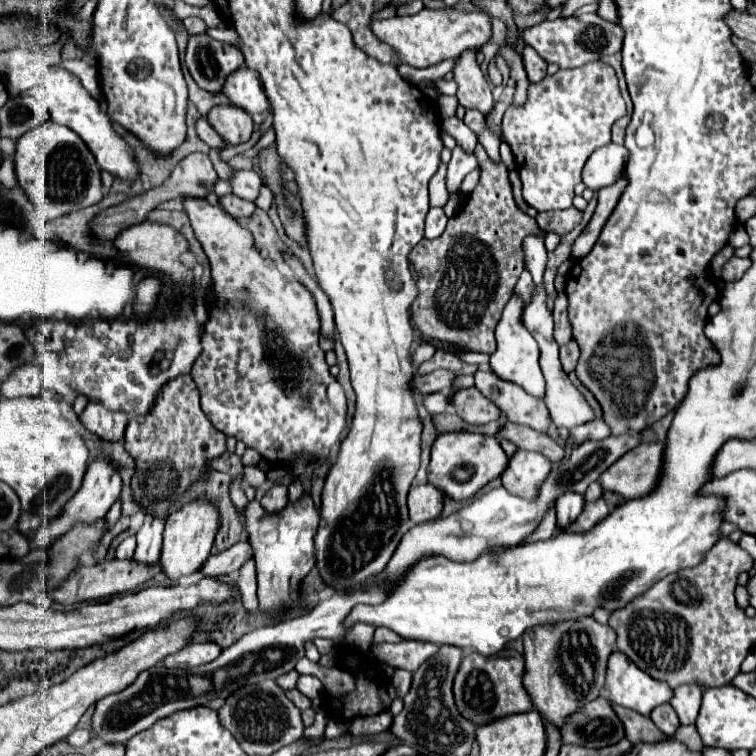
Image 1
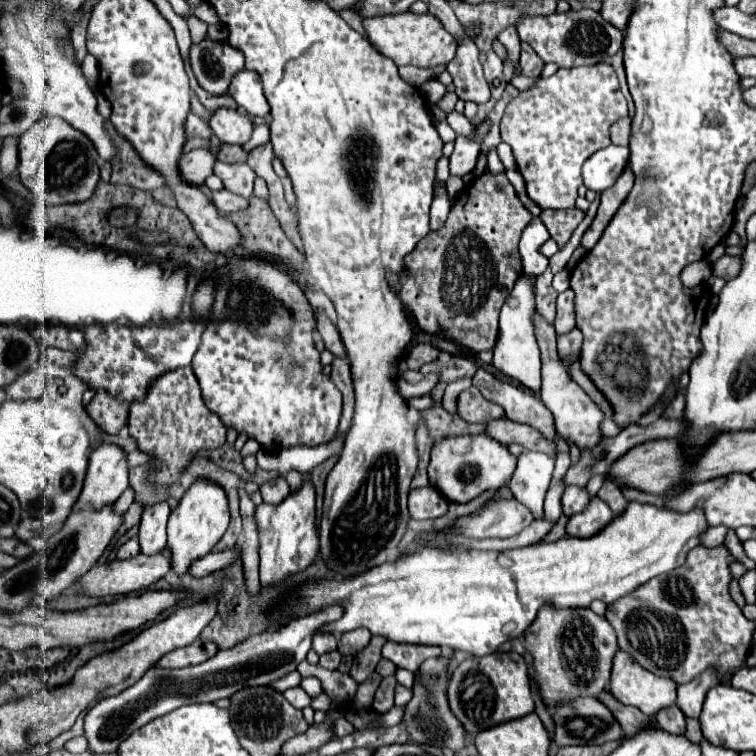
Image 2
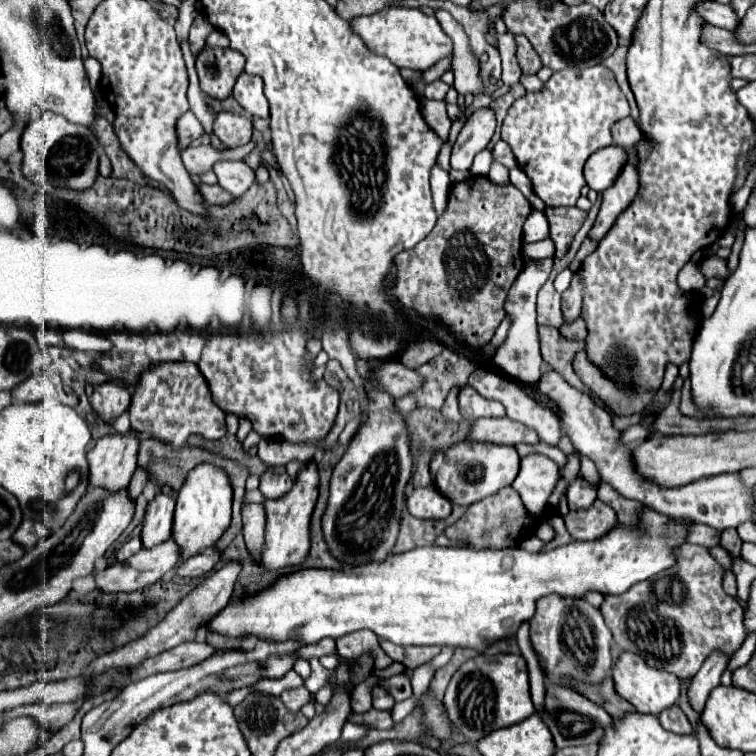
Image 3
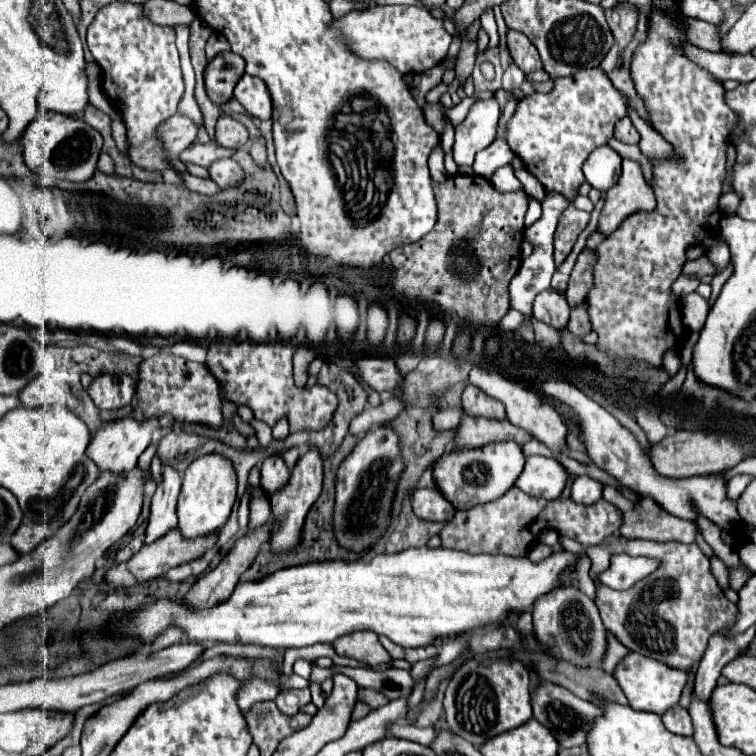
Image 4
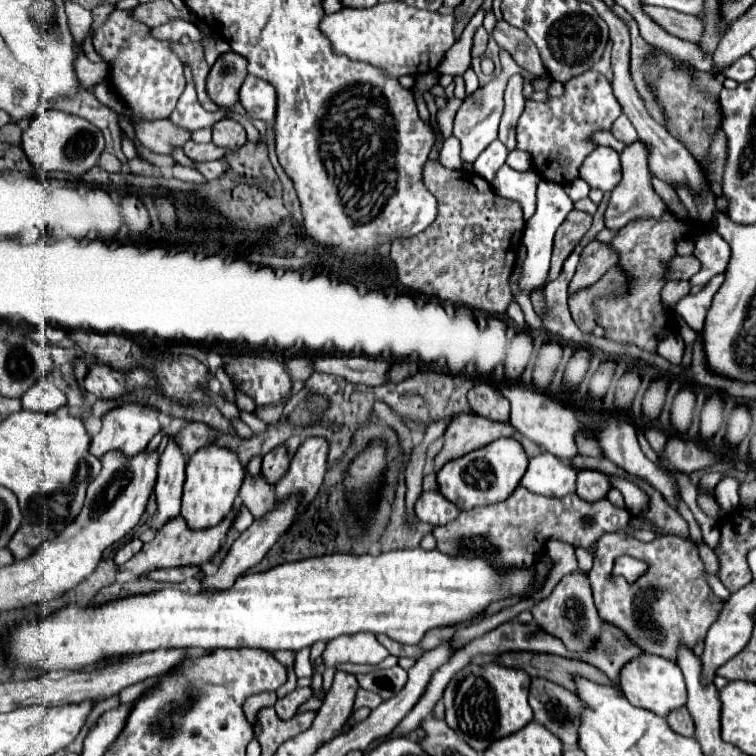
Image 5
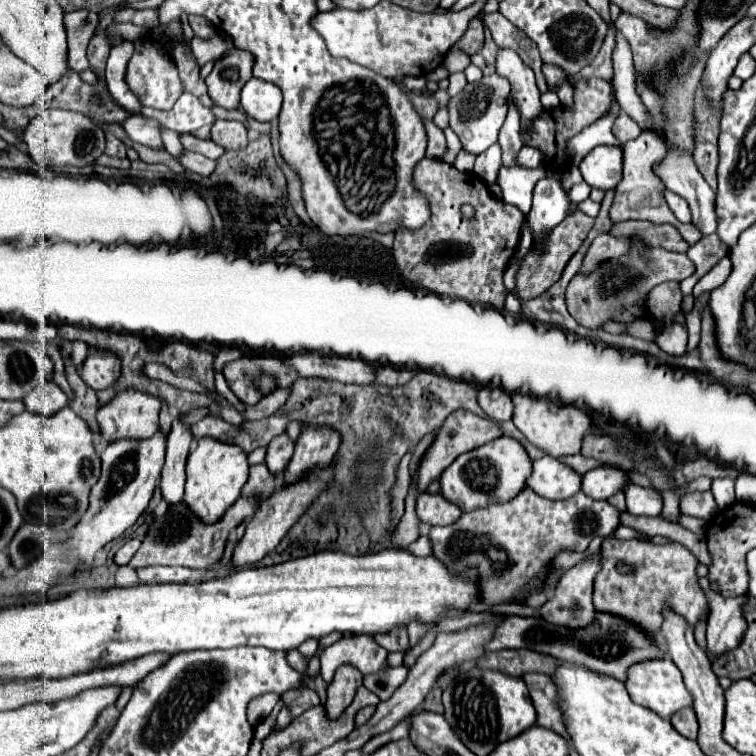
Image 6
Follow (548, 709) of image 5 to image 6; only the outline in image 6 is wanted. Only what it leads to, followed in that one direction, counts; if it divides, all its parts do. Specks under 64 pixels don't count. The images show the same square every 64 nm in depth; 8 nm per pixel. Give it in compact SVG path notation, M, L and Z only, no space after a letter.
M524 674L522 678L526 680L530 698L538 712L538 724L554 732L560 732L564 738L568 738L568 732L564 728L562 714L556 702L556 686L552 684L552 680L544 674Z

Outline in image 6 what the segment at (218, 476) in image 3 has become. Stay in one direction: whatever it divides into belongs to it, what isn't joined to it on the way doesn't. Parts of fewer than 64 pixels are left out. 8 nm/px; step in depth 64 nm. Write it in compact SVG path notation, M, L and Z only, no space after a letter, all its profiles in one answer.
M198 440L186 462L186 492L184 502L204 522L214 524L226 512L226 508L238 500L248 480L248 454L234 444L220 444L220 440Z

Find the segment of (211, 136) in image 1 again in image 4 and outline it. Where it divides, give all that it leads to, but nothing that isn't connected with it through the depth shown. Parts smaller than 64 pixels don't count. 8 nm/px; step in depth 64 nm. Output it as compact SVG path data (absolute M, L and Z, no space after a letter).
M180 114L164 120L164 124L158 128L160 144L164 144L164 152L168 152L168 156L178 156L188 144L192 144L196 132L196 124Z

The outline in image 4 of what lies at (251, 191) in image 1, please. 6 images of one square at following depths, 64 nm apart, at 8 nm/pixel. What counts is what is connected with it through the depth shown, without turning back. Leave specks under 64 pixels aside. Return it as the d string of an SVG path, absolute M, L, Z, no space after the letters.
M222 158L222 160L216 160L210 164L208 172L210 172L210 178L220 186L220 188L226 188L226 186L234 186L238 184L242 178L244 178L244 172L240 172L242 168L230 160L230 158Z

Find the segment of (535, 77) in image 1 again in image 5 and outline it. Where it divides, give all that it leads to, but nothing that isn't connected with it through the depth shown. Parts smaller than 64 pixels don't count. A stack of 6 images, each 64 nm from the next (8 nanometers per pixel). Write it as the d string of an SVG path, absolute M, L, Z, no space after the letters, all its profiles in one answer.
M496 20L492 36L498 46L516 60L518 66L522 66L536 78L544 76L544 64L540 60L540 54L536 52L532 40L528 40L526 32L520 32L520 28L512 28L512 24L508 24L506 20Z

